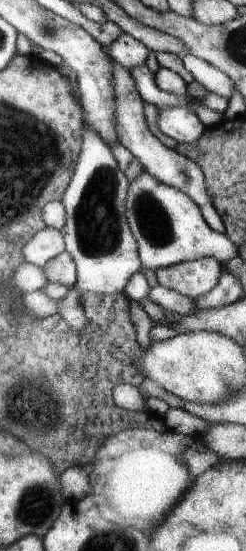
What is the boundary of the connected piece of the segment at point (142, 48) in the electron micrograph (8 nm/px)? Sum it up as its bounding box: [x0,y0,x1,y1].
[106,31,150,70]

